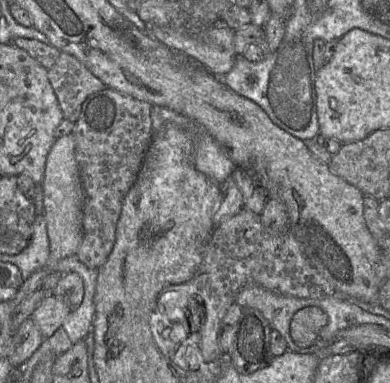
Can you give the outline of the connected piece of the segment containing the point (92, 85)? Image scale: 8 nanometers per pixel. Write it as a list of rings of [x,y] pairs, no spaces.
[[[61,52],[56,63],[47,70],[63,118],[76,122],[88,96],[106,86],[73,55]]]

